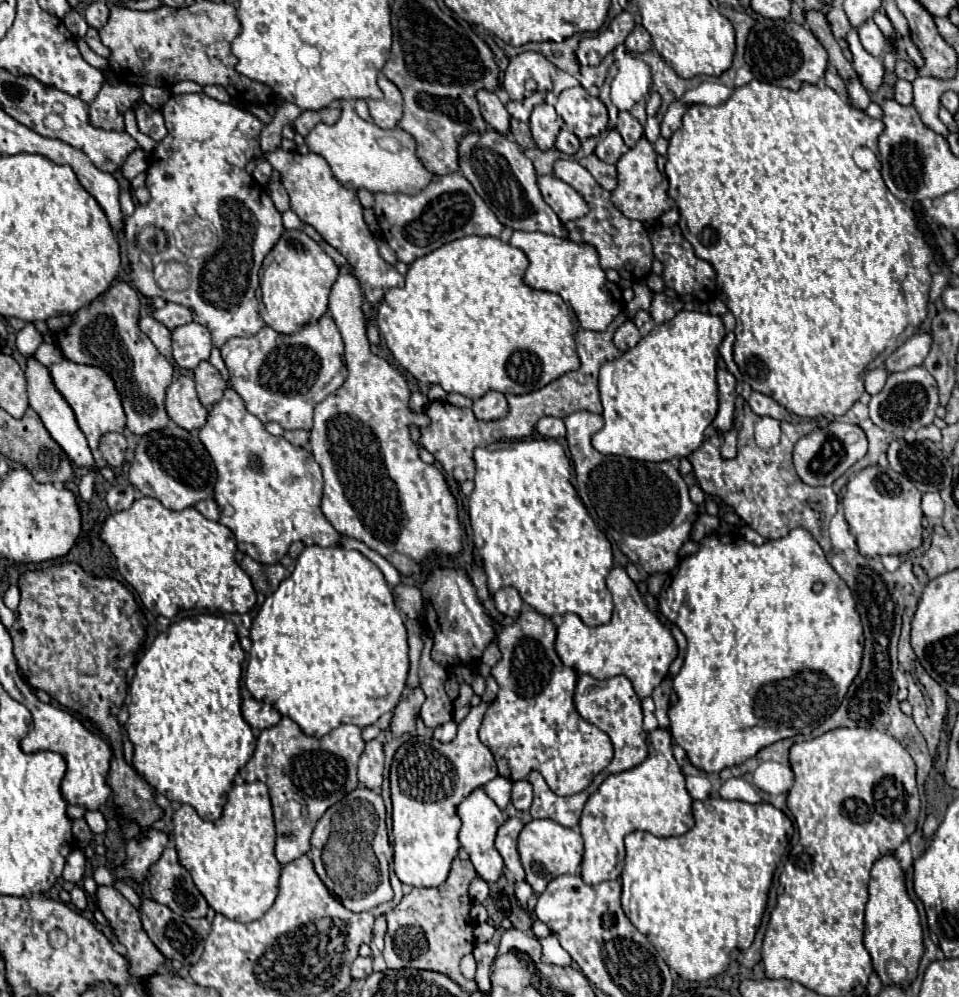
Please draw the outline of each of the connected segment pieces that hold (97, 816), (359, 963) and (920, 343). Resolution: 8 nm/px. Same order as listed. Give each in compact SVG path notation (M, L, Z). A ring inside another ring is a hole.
M87 811L85 821L93 833L103 833L107 829L107 823L105 823L105 817L101 815L101 811Z
M357 957L353 961L353 965L351 965L353 979L365 979L371 973L373 973L373 959L371 957Z
M919 333L913 335L909 341L905 341L901 347L897 347L883 363L883 367L889 373L895 371L907 371L911 367L917 367L923 363L931 347L931 335L929 333Z

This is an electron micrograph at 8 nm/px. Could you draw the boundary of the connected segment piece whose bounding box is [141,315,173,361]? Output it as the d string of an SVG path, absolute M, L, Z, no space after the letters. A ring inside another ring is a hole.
M151 315L141 317L141 329L143 329L143 333L147 333L149 339L159 347L159 351L171 361L171 359L173 359L173 357L171 357L171 331L169 331L163 323L155 321Z

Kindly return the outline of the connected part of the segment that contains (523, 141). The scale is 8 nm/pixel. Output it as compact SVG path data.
M511 121L511 133L513 133L513 139L523 147L523 149L529 149L529 147L535 147L535 141L531 137L531 131L529 131L529 125L527 123L521 123L521 121Z

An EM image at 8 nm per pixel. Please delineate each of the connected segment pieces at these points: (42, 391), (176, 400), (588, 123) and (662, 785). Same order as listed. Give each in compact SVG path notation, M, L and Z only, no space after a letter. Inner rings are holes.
M29 357L27 359L27 369L25 369L25 375L27 375L27 381L29 381L29 405L35 409L35 413L41 417L45 429L49 431L49 435L55 439L55 443L65 451L69 463L73 467L81 467L81 469L93 469L95 467L95 459L91 455L91 449L85 441L85 435L83 431L79 429L77 421L75 421L75 415L73 415L73 409L69 407L69 403L63 399L63 395L57 391L57 387L53 385L53 379L51 379L51 373L45 365L41 365L37 359Z
M183 375L167 389L167 413L169 417L187 431L199 431L207 421L207 409L199 403L195 383Z
M581 85L561 91L555 97L555 109L567 123L569 131L579 139L599 137L607 129L607 109L597 99L591 97Z
M655 729L647 735L649 755L637 767L607 777L585 803L579 827L585 839L581 877L587 885L615 879L623 865L623 839L633 831L649 831L657 837L687 833L695 821L691 813L693 799L685 789L685 775L673 757L671 735Z

